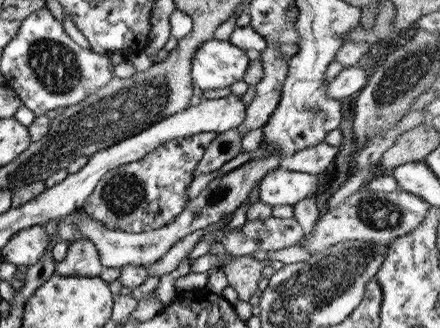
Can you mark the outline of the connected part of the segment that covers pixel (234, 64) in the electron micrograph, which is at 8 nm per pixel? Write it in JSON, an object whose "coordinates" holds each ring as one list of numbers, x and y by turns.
{"coordinates":[[205,41,195,49,190,80,201,91,229,87,242,79,250,60,246,53,228,41]]}

